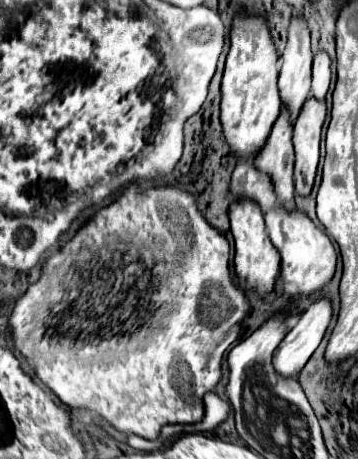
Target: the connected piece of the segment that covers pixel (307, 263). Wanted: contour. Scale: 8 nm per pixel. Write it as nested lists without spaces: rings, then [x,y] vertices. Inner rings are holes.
[[[273,206],[273,210],[265,214],[265,224],[269,230],[269,238],[281,256],[281,280],[293,282],[299,298],[321,294],[335,274],[337,252],[331,240],[323,232],[319,232],[315,224],[299,210],[291,210],[289,214],[285,214],[285,210],[277,210],[277,206]]]

